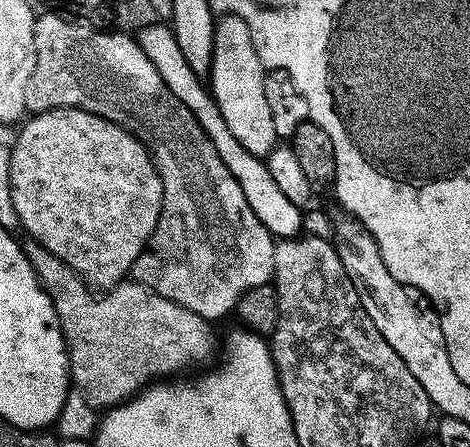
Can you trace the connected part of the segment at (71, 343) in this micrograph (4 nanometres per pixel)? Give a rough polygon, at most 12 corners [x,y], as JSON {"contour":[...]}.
{"contour":[[26,237],[72,389],[105,412],[212,356],[210,319],[94,292]]}

